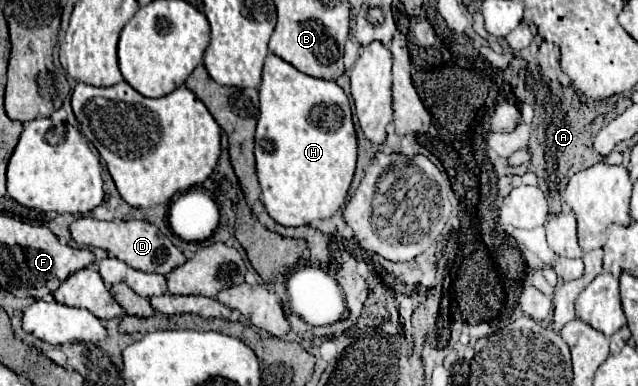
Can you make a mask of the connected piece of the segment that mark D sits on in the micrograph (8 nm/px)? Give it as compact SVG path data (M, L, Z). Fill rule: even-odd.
M80 217L70 225L70 233L72 233L72 239L80 247L106 249L108 253L112 253L120 261L128 263L130 267L134 267L138 271L146 271L146 273L166 275L172 269L184 265L184 261L186 261L184 253L180 249L176 249L174 243L158 231L158 227L154 227L146 221L136 221L136 219L132 219L132 221L100 221L94 217Z

